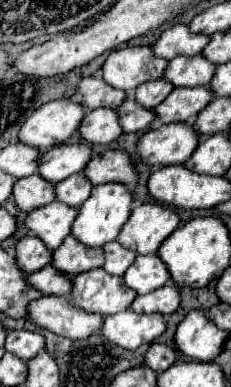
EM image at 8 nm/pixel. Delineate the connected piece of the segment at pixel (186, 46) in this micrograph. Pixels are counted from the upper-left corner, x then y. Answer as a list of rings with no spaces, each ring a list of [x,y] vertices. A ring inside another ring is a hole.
[[[174,25],[160,35],[160,39],[152,45],[152,51],[154,55],[170,61],[178,55],[186,55],[186,57],[200,55],[200,51],[208,41],[210,37],[206,35],[192,35],[186,25]]]

